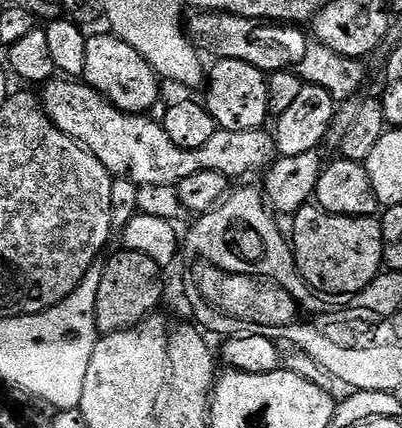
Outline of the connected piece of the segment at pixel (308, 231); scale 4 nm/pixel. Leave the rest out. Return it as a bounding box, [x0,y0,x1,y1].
[291,205,383,297]

